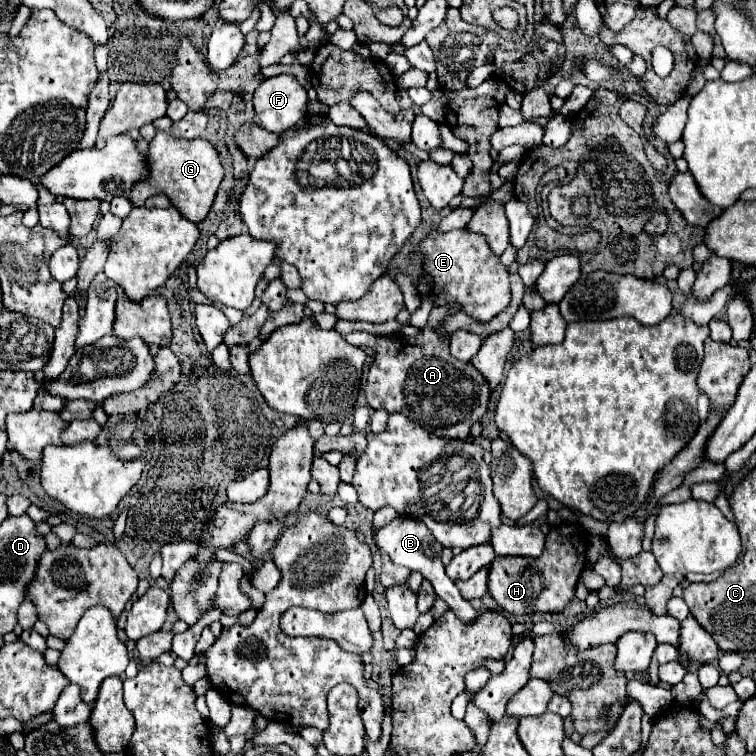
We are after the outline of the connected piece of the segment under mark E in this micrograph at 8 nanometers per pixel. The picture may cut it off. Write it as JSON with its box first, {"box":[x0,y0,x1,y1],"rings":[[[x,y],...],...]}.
{"box":[419,228,509,322],"rings":[[[467,228],[447,232],[447,234],[433,232],[427,240],[419,244],[419,258],[423,260],[421,278],[425,280],[425,288],[421,288],[421,294],[425,296],[429,294],[433,304],[461,304],[465,314],[481,322],[491,320],[493,316],[497,316],[497,312],[503,312],[509,306],[509,272],[505,266],[501,266],[499,258],[489,250],[481,234],[473,234]]]}

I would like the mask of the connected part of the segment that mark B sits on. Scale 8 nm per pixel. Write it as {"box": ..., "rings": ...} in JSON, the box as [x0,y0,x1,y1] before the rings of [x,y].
{"box":[373,516,479,624],"rings":[[[397,516],[389,526],[381,528],[381,530],[375,530],[373,538],[375,538],[375,544],[379,546],[379,550],[381,550],[383,554],[387,554],[395,564],[405,566],[405,568],[409,568],[411,572],[421,572],[423,578],[427,578],[427,580],[433,584],[435,594],[437,594],[441,600],[445,600],[445,602],[449,604],[449,608],[457,614],[459,620],[463,620],[465,624],[471,624],[471,622],[479,616],[479,612],[471,606],[471,602],[465,600],[465,598],[459,594],[457,586],[455,586],[455,584],[449,580],[449,576],[445,574],[445,566],[443,566],[443,562],[441,562],[441,550],[443,550],[443,546],[435,540],[435,536],[427,530],[427,526],[425,526],[421,520]]]}

